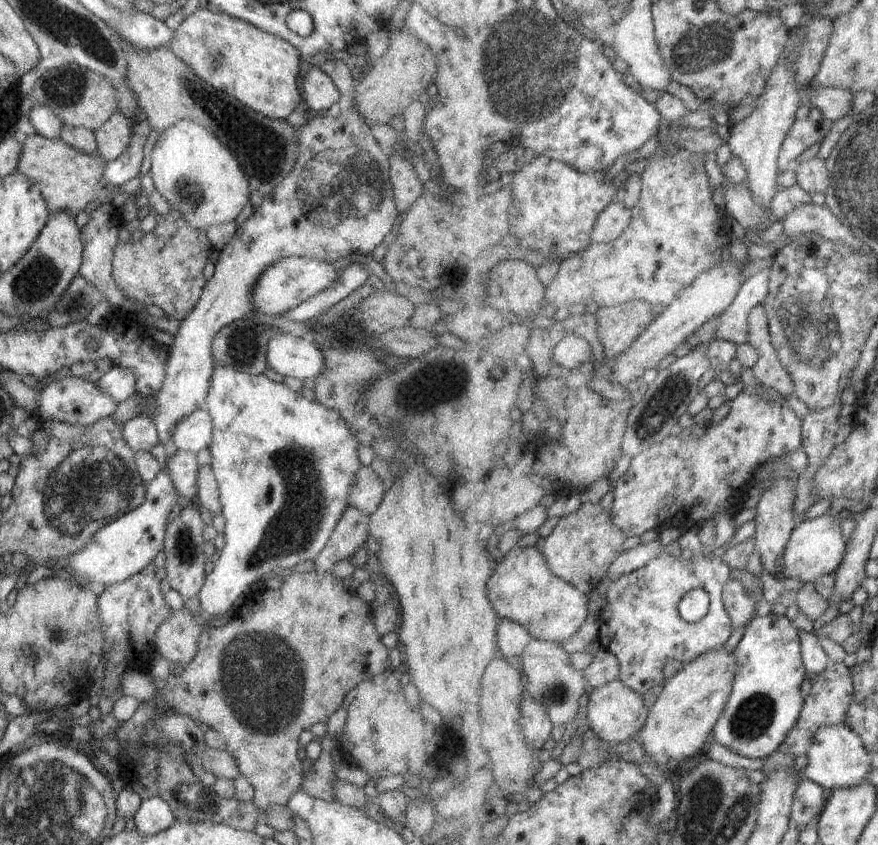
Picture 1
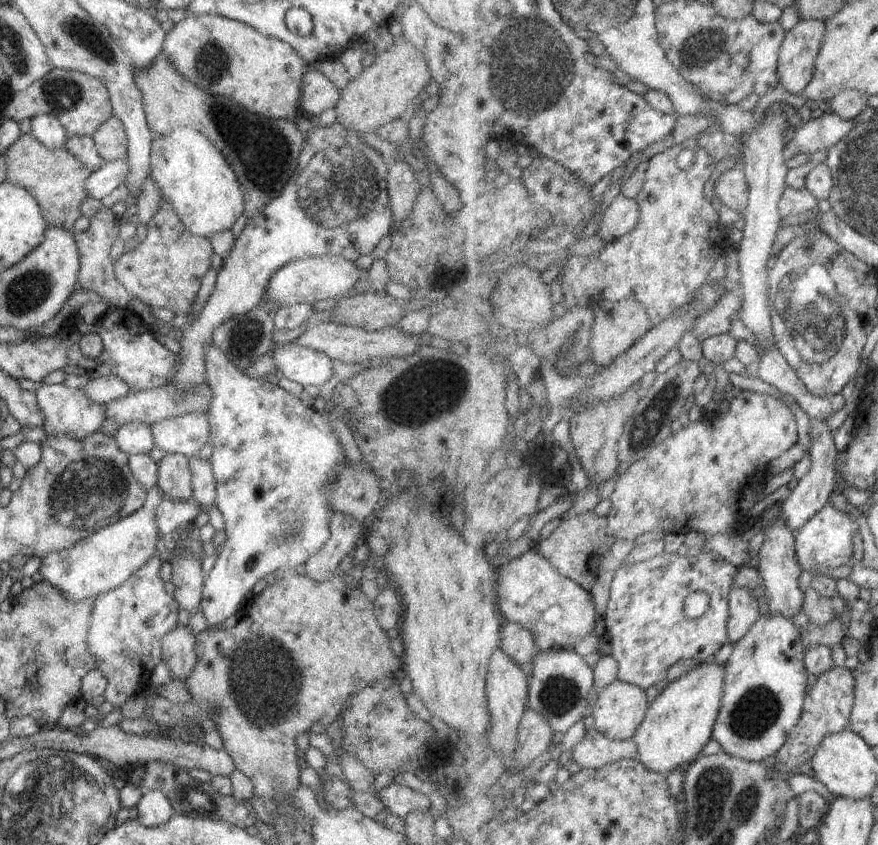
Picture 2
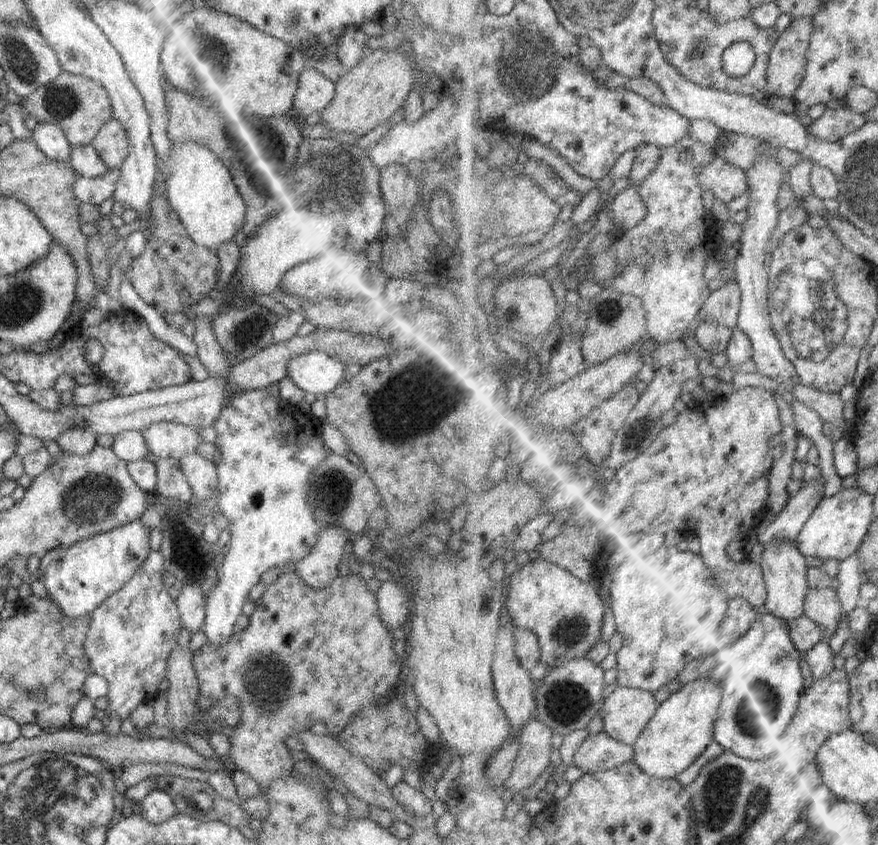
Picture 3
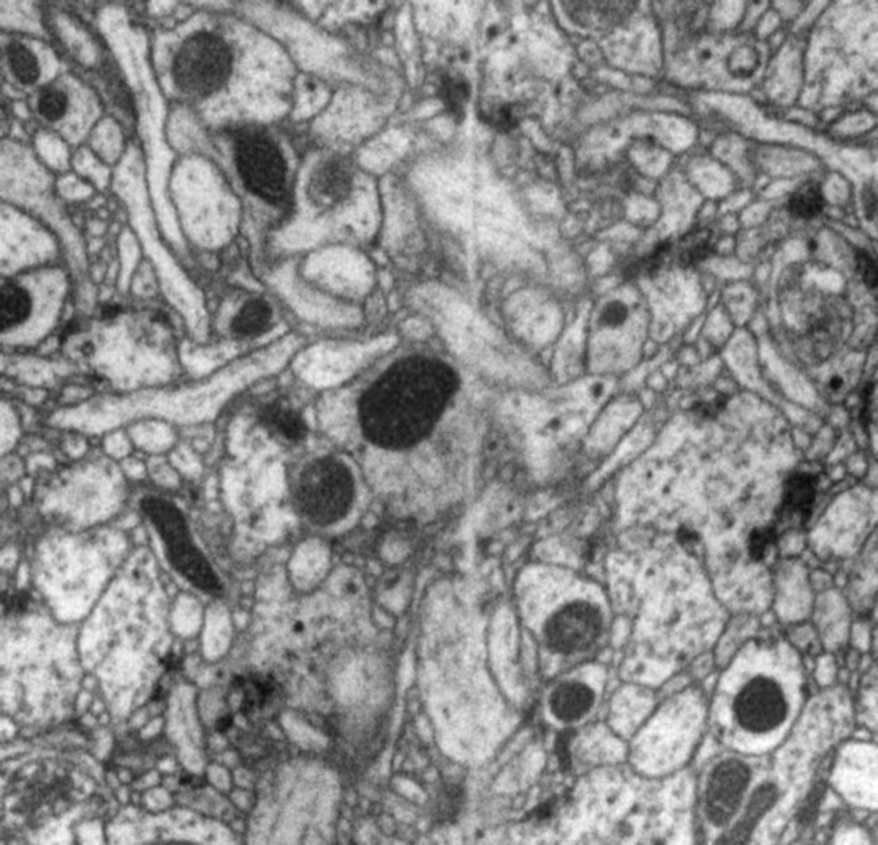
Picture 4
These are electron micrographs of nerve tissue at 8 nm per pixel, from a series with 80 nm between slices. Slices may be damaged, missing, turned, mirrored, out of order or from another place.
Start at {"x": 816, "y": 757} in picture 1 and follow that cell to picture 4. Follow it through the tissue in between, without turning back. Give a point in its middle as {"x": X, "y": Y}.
{"x": 868, "y": 778}

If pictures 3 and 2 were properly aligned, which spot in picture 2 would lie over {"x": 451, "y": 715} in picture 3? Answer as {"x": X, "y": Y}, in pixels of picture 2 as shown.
{"x": 448, "y": 712}

